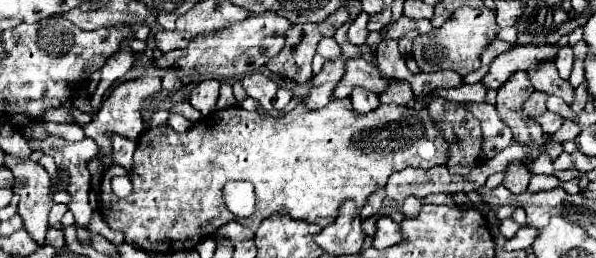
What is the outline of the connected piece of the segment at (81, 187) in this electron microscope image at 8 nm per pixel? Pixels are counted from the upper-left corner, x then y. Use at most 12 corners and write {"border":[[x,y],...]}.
{"border":[[50,135],[30,149],[52,155],[72,175],[70,211],[78,227],[88,227],[88,203],[86,163],[100,147],[90,137],[78,143]]}

